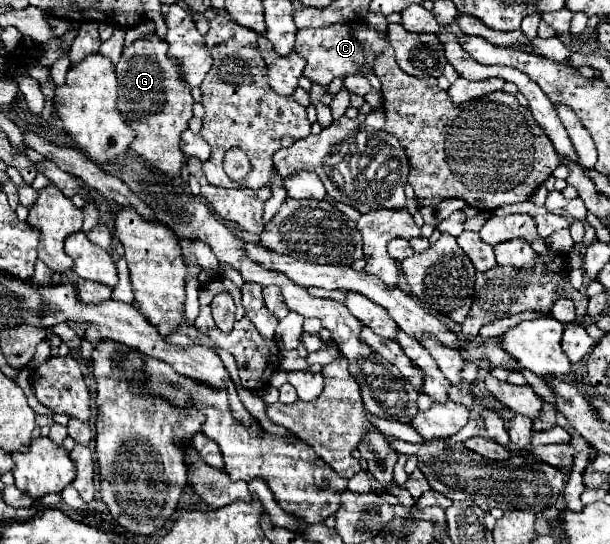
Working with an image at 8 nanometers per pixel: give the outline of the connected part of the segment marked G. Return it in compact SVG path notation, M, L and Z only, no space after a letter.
M155 35L139 39L123 49L115 67L119 79L117 107L123 113L127 125L135 131L131 149L147 159L153 167L161 169L167 177L179 177L185 163L185 153L179 147L181 133L187 129L187 123L193 117L195 101L191 97L191 89L179 79L167 49L169 45Z

